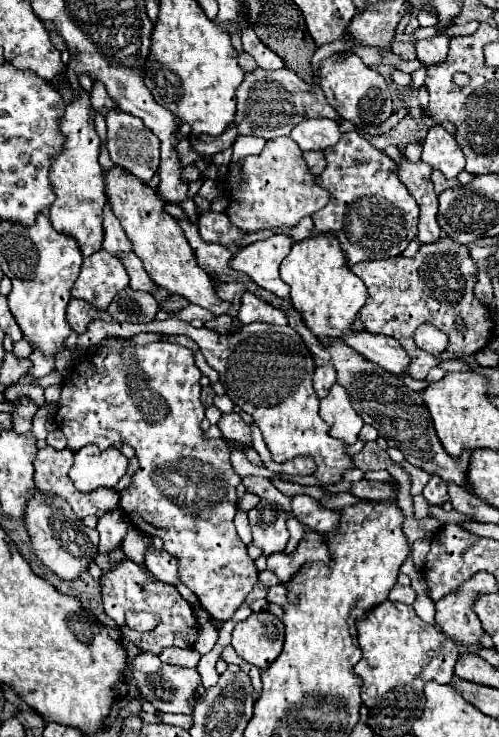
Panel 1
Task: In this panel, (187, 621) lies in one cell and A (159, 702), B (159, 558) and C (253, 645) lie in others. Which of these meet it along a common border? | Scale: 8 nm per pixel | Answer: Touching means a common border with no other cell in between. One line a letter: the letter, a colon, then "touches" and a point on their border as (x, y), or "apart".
A: touches (150, 652)
B: touches (164, 582)
C: apart

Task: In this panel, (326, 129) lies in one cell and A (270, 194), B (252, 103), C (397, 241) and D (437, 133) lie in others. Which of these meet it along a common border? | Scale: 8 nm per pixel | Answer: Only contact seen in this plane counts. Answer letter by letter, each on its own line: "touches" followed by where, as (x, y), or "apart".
A: touches (296, 143)
B: touches (313, 117)
C: touches (333, 144)
D: apart

